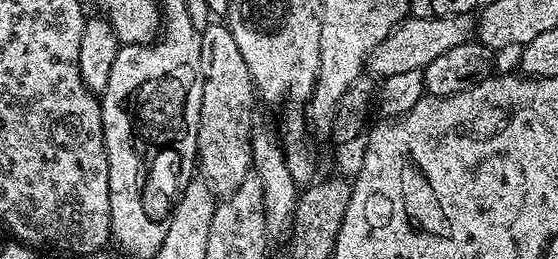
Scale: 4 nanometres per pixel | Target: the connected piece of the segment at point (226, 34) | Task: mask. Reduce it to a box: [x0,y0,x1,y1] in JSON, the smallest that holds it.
[195,23,257,198]

